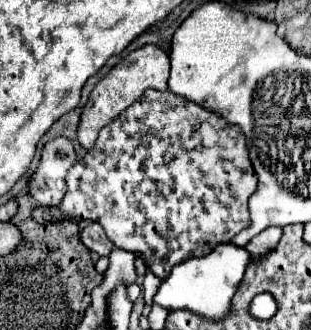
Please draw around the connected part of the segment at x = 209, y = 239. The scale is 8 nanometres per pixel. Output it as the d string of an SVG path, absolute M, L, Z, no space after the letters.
M147 91L143 95L143 99L139 99L139 103L133 103L127 111L123 111L123 115L119 115L117 119L113 119L109 125L105 125L101 131L99 131L99 137L97 137L97 143L91 151L87 151L87 155L69 171L67 175L67 193L63 197L63 201L59 203L59 213L61 217L53 217L51 211L47 207L35 207L31 211L31 219L35 219L37 223L41 225L47 225L51 221L59 221L59 219L79 219L79 221L95 221L99 223L107 237L115 243L115 247L119 249L125 249L125 251L139 251L145 255L145 259L149 261L149 267L153 269L153 273L161 279L165 279L171 269L177 265L177 263L183 263L191 257L203 257L203 255L209 255L215 245L219 243L229 243L241 229L247 227L247 199L249 195L255 191L257 187L257 179L255 179L255 171L251 167L251 161L249 161L249 151L247 151L247 145L245 145L245 135L243 131L237 127L237 125L231 125L227 123L223 117L203 109L201 105L197 103L191 103L171 91Z

